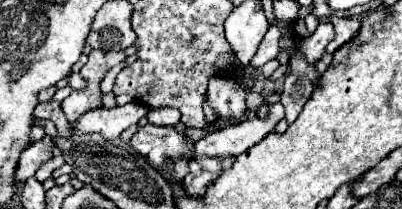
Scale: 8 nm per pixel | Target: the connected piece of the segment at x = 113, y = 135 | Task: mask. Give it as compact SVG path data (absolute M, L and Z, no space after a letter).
M138 100L116 108L94 108L74 122L74 134L96 132L104 140L116 140L128 126L136 124L142 116L146 116L146 112L148 106Z

